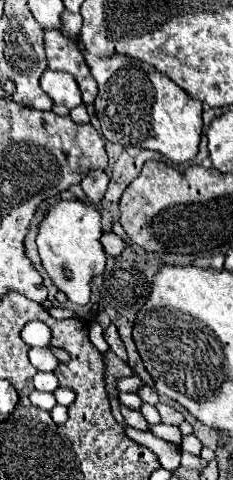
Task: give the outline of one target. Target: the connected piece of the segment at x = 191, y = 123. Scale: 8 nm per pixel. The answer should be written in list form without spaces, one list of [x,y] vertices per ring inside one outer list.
[[[77,36],[73,42],[81,50],[93,78],[99,84],[95,116],[101,124],[101,136],[107,142],[157,150],[175,164],[195,158],[203,130],[201,100],[191,100],[183,88],[177,88],[177,84],[173,84],[173,80],[169,80],[163,72],[155,72],[151,64],[131,60],[131,56],[89,56]]]

